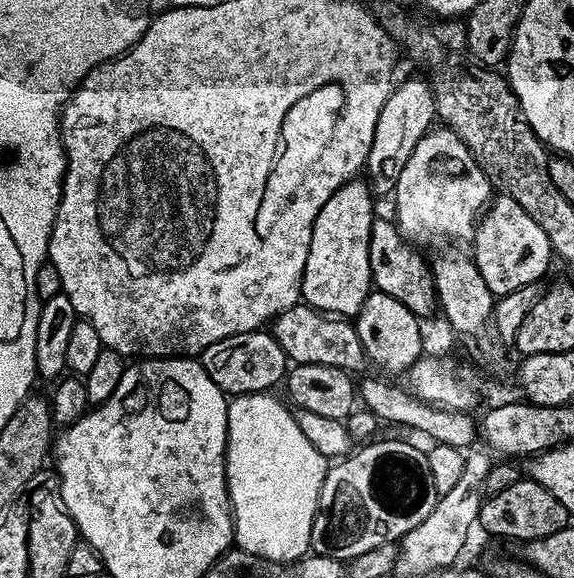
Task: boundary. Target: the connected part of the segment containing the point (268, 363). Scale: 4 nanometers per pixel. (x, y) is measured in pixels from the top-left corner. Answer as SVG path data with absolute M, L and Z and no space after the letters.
M267 329L251 330L234 336L226 336L226 340L218 340L218 344L210 344L198 355L198 361L204 367L206 376L218 384L225 395L262 394L271 391L285 381L290 369L288 353L278 344L276 335Z

